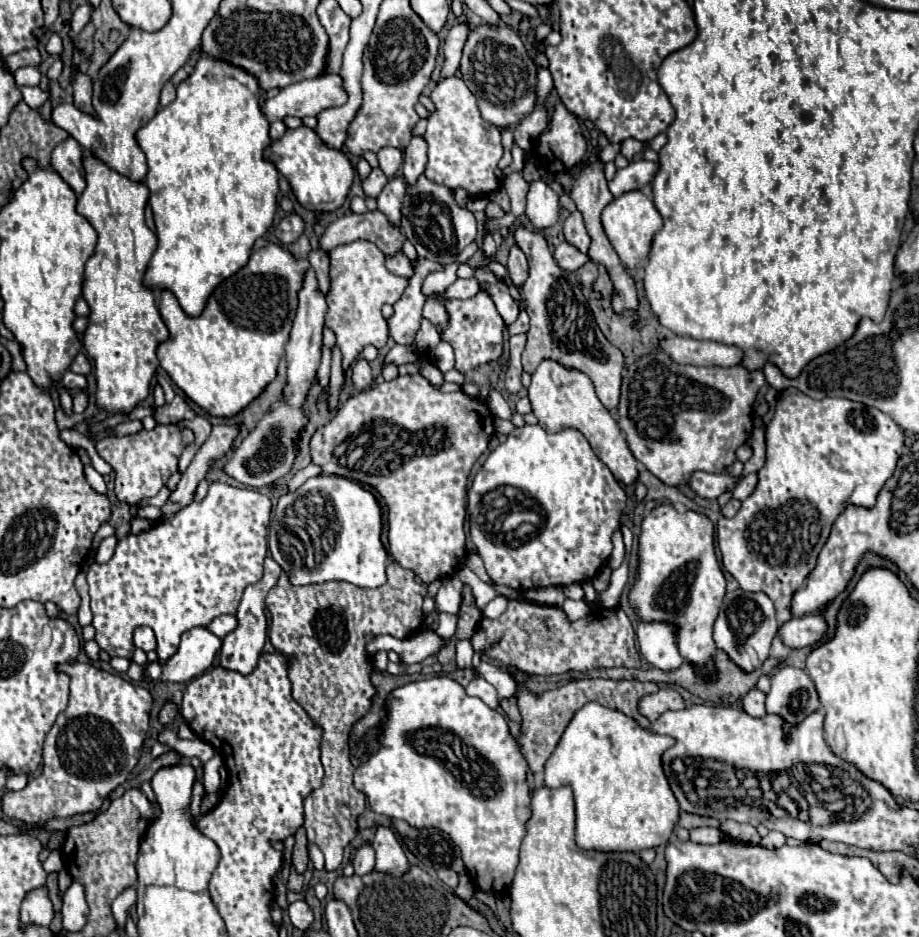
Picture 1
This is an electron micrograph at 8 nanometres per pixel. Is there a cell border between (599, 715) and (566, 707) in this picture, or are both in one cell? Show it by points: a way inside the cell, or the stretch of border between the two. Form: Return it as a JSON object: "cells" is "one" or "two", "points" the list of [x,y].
{"cells":"two","points":[[557,746],[573,716],[590,701],[597,701],[603,706],[618,710],[625,714],[625,716],[633,718],[638,725]]}

